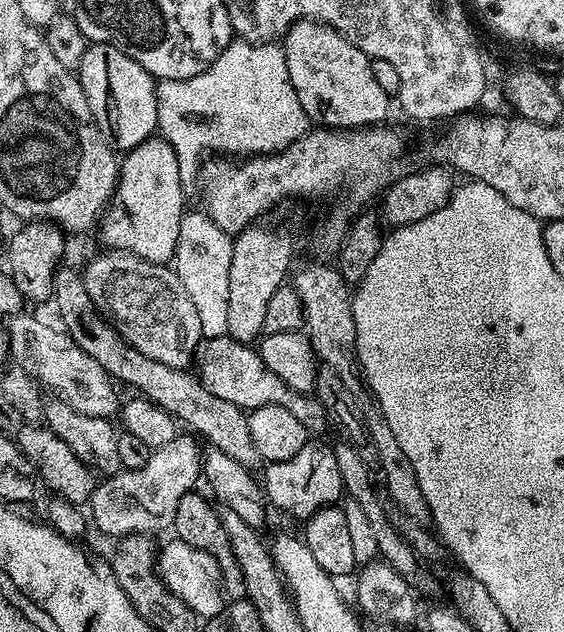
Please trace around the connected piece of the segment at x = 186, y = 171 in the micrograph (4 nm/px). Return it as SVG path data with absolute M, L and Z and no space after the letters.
M235 38L222 51L220 58L212 62L207 72L187 80L159 80L158 132L176 150L183 183L197 179L204 159L213 154L238 158L261 156L267 152L283 152L292 142L311 131L312 122L296 98L296 90L288 78L288 62L284 58L282 44L250 44Z

